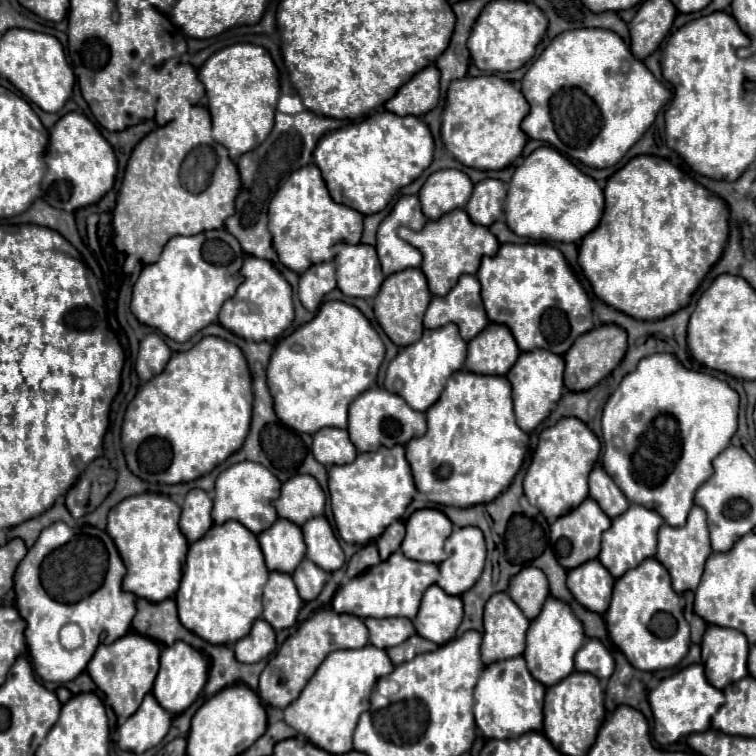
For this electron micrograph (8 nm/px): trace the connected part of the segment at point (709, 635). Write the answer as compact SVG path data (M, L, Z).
M709 626L703 642L703 666L709 684L723 690L727 684L747 676L747 652L749 642L733 628Z

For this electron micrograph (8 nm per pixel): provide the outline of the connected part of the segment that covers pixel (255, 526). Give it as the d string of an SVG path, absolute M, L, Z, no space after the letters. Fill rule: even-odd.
M239 462L223 470L215 482L215 498L213 498L213 520L215 524L225 524L227 520L241 522L247 530L253 534L261 534L267 530L275 520L277 512L273 502L279 496L281 482L267 470L261 468L261 464L253 462Z

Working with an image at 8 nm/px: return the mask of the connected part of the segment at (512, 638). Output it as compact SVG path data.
M493 594L485 604L485 632L481 644L483 664L521 656L525 650L527 628L529 620L509 594Z

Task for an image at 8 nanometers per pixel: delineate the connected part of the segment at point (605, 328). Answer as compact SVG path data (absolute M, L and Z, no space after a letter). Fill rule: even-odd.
M603 324L599 328L593 328L585 332L585 336L579 336L569 348L565 358L565 386L571 392L583 392L599 384L605 376L613 372L613 368L623 360L627 352L627 332L615 324Z

